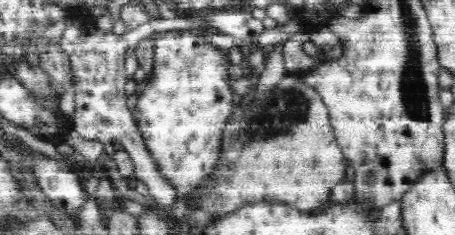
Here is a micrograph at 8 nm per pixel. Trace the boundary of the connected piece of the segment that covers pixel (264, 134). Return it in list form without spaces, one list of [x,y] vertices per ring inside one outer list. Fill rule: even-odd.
[[[291,75],[281,77],[276,83],[273,95],[261,105],[261,111],[255,109],[247,115],[249,125],[243,127],[243,107],[235,107],[224,123],[221,136],[219,158],[216,159],[215,169],[205,177],[205,185],[201,187],[207,191],[201,209],[219,215],[229,215],[245,204],[257,204],[264,201],[279,201],[299,211],[311,211],[329,203],[329,191],[335,183],[345,179],[346,157],[343,155],[339,143],[336,141],[333,126],[330,124],[328,107],[314,86],[308,86],[305,81]],[[243,135],[251,141],[243,145]]]

